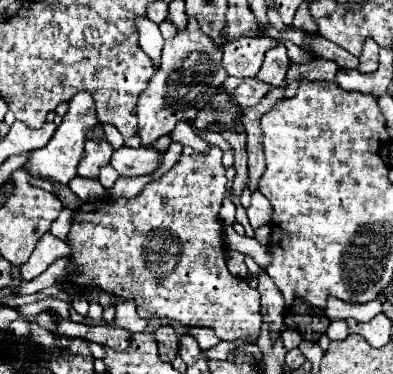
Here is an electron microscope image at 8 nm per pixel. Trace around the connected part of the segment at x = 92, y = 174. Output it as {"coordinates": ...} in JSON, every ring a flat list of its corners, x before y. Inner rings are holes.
{"coordinates":[[94,139,86,141,84,155,80,159,82,163,78,165,78,177,98,179,100,167,110,163,110,155,112,155,112,147,108,141,100,141,100,143,96,143]]}

